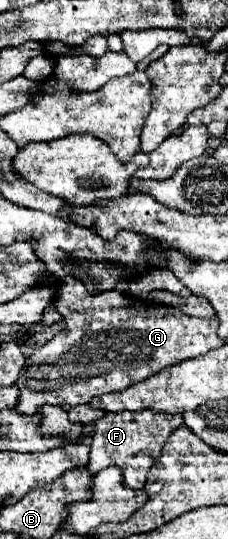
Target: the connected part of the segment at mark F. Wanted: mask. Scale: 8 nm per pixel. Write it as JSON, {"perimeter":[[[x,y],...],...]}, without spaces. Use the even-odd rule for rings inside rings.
{"perimeter":[[[144,410],[139,414],[117,414],[117,412],[107,412],[101,420],[95,422],[95,432],[93,432],[93,442],[91,442],[91,458],[89,458],[89,472],[95,476],[107,466],[119,466],[123,474],[123,484],[127,488],[143,488],[149,468],[161,456],[161,448],[167,440],[167,436],[183,424],[181,414],[165,414],[165,412],[154,412]]]}

